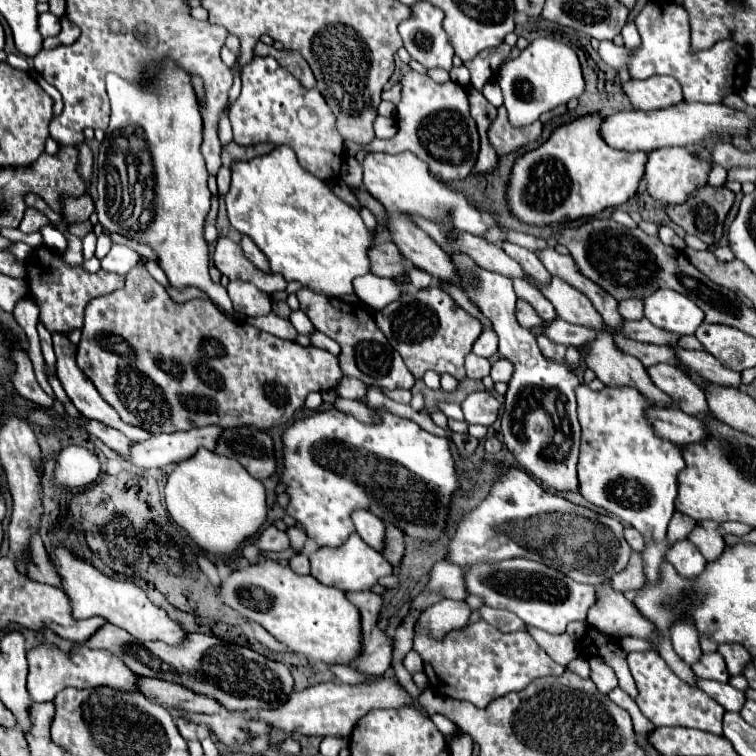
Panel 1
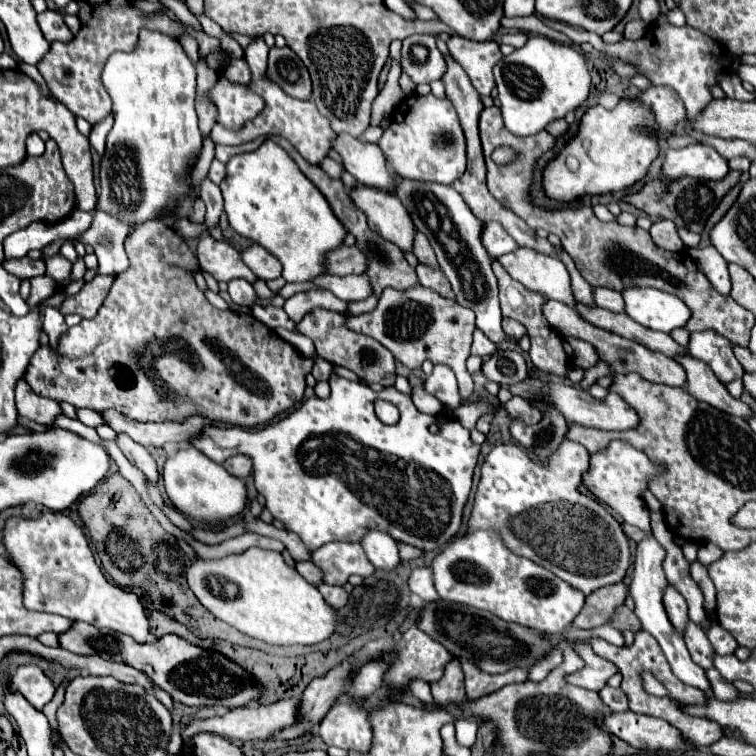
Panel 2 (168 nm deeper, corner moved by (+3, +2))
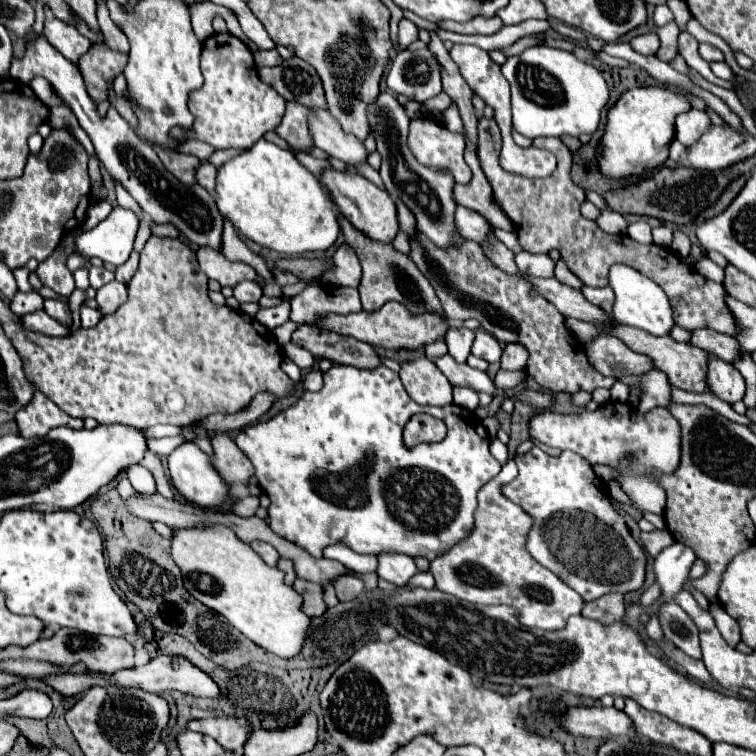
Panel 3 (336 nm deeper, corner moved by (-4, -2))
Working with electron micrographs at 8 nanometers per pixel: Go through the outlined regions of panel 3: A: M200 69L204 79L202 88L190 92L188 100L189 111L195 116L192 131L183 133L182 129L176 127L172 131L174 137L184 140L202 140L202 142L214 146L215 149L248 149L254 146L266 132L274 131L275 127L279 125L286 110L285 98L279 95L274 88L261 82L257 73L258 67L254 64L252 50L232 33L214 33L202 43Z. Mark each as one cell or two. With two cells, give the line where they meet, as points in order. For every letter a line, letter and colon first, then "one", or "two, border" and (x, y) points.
A: one

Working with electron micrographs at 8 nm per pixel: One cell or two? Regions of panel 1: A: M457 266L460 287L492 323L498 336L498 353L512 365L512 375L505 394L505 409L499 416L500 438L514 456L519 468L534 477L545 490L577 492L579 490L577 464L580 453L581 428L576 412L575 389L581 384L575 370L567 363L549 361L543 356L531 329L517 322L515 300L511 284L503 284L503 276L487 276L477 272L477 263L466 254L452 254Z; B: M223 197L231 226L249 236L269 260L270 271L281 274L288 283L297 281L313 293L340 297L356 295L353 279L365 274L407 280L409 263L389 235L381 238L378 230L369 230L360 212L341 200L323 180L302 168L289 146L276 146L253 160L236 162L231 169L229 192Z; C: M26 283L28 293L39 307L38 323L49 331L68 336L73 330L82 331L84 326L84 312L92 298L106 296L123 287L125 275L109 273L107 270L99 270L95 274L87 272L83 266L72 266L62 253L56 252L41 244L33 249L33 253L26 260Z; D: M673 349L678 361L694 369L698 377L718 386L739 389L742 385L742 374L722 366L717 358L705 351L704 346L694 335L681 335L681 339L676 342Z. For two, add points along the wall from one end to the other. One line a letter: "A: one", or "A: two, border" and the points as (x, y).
A: one
B: two, border (377, 234), (373, 245), (368, 250), (372, 272)
C: one
D: two, border (675, 344), (685, 349), (704, 351)

